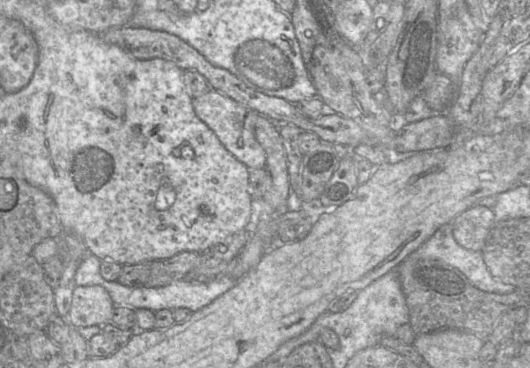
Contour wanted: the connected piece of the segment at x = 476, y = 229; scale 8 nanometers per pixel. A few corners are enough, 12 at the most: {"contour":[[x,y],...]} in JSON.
{"contour":[[474,205],[452,220],[454,239],[482,252],[494,223]]}

